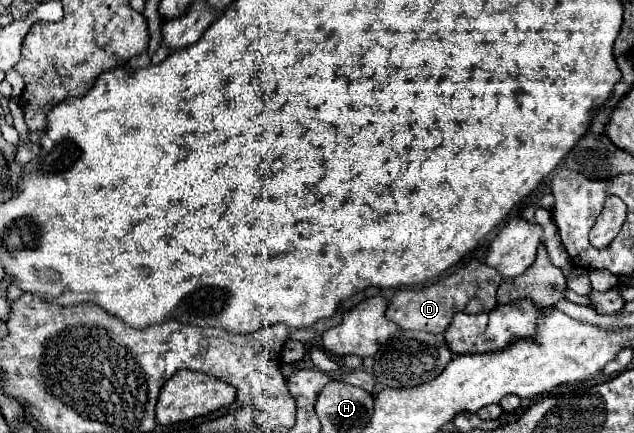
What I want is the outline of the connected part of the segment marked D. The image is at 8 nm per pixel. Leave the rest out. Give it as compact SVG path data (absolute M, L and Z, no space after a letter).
M473 258L466 266L458 268L454 274L440 278L438 282L434 282L430 286L398 290L386 310L386 318L392 320L394 324L398 324L402 330L424 330L424 332L440 334L450 326L452 316L456 312L478 314L478 312L494 310L498 306L496 290L500 286L500 282L502 282L502 276L494 268Z

